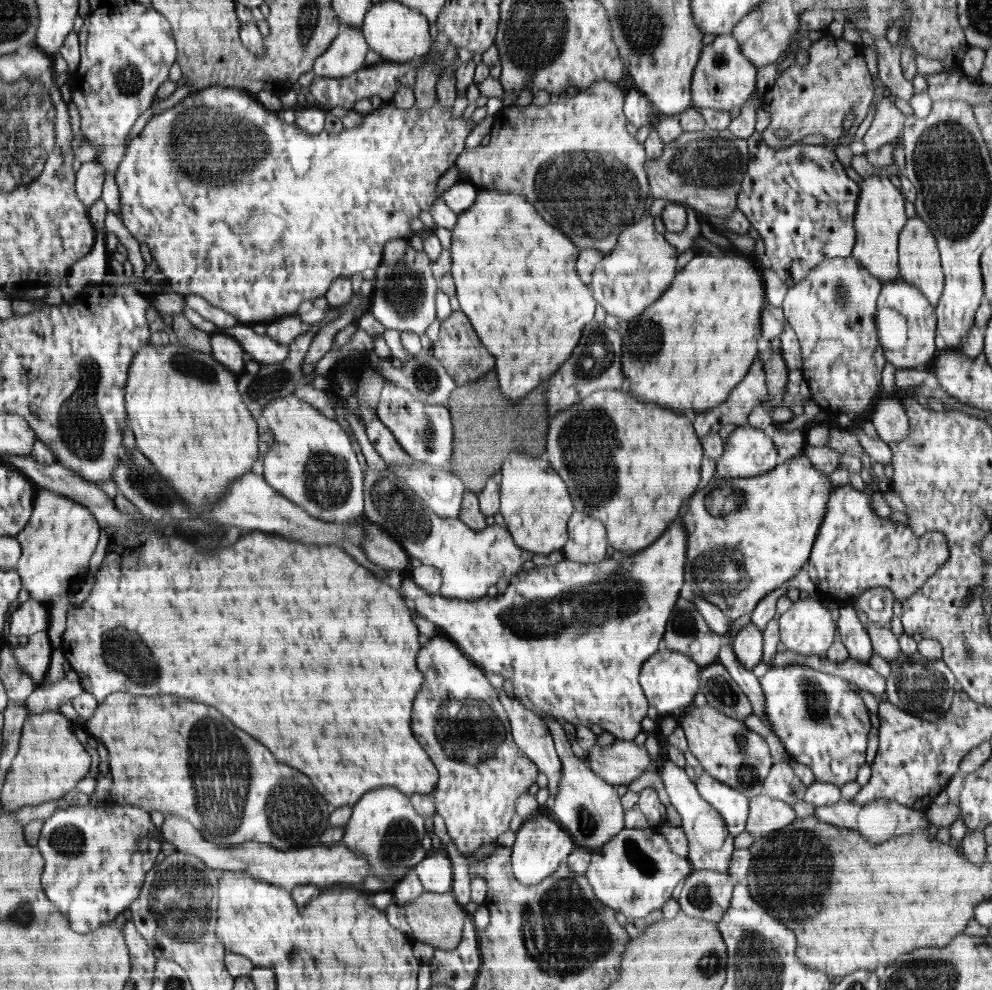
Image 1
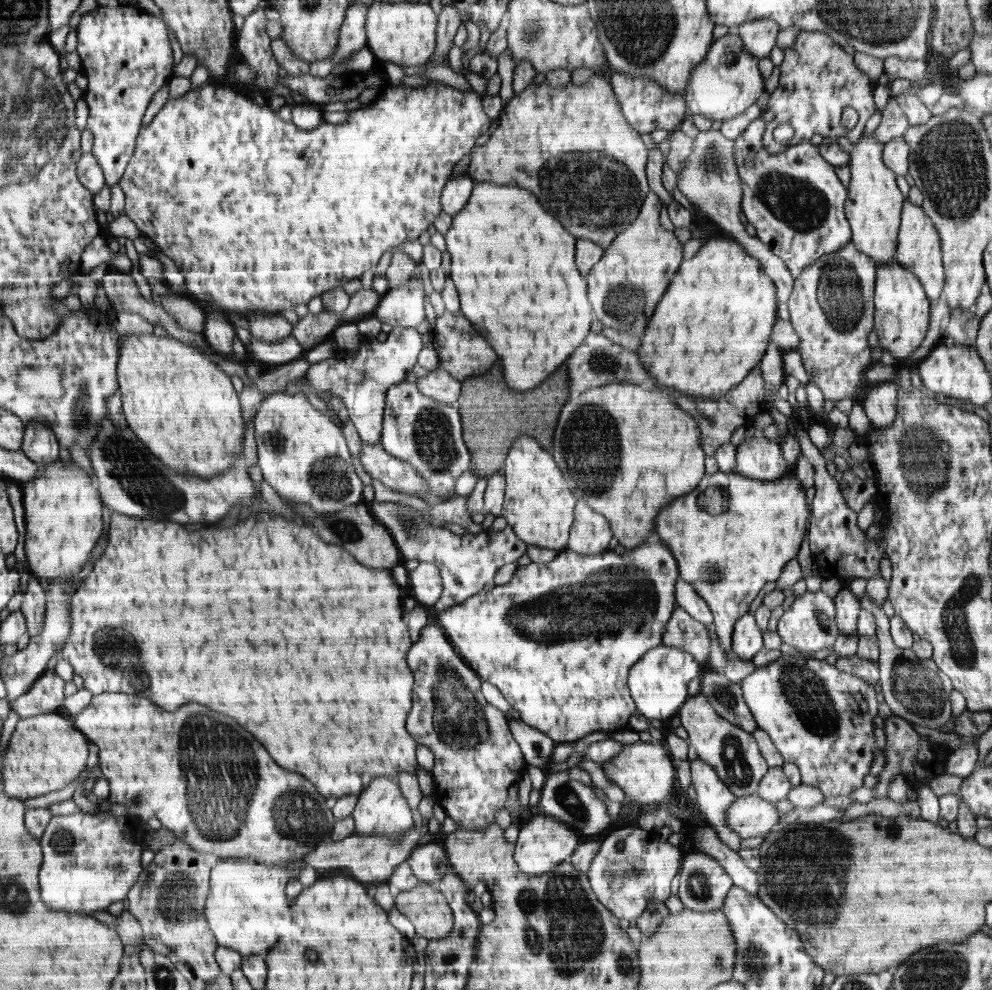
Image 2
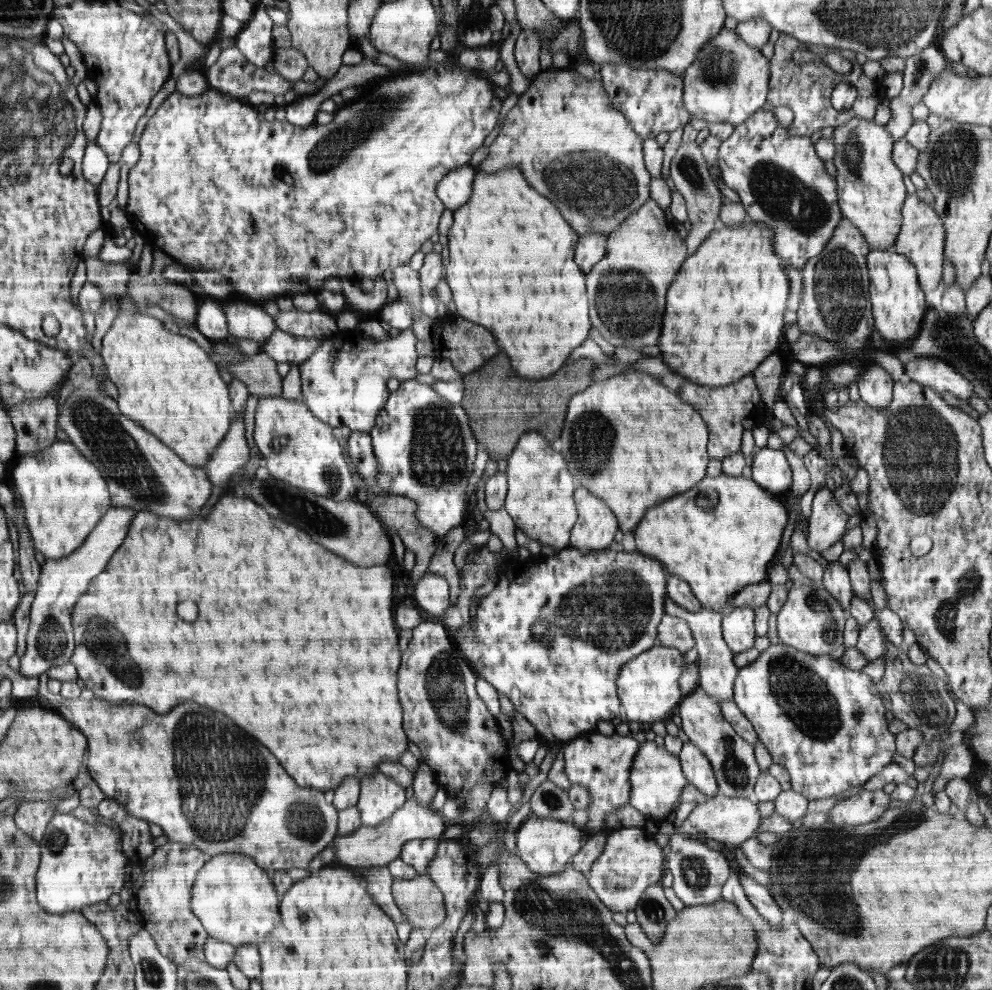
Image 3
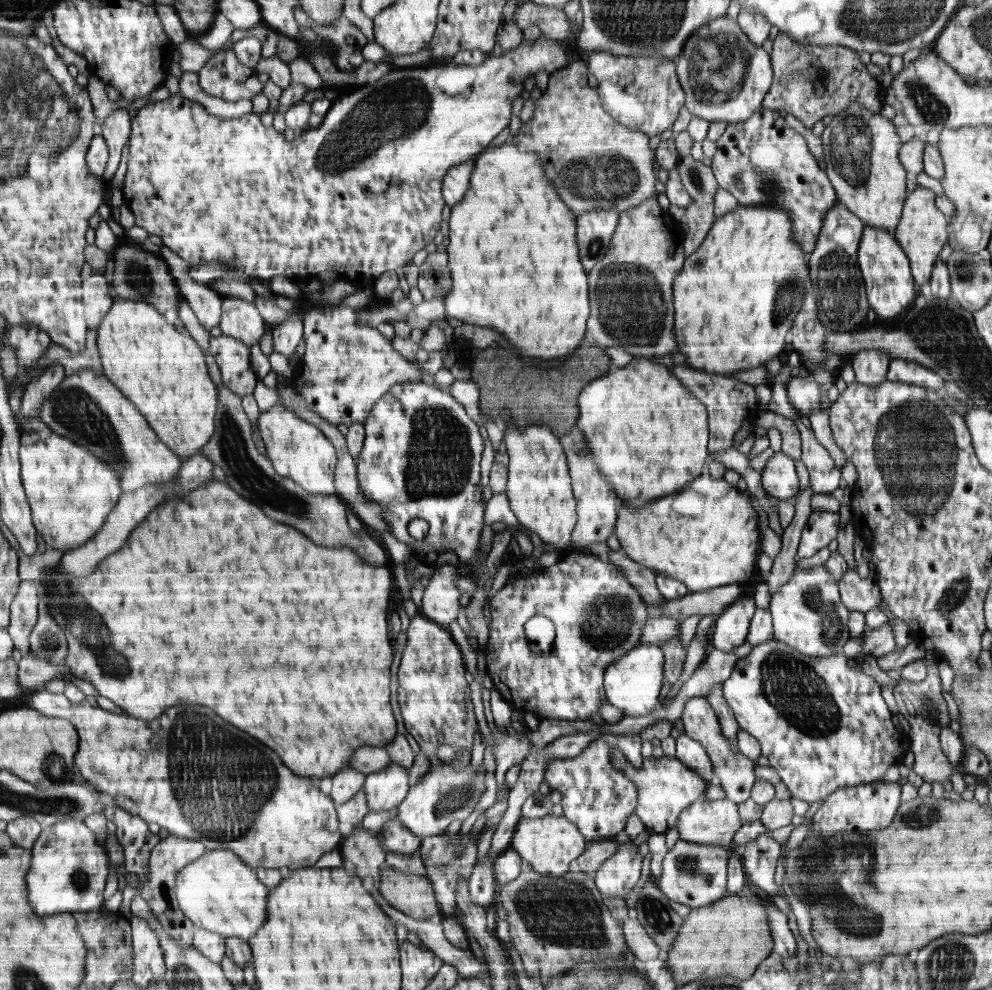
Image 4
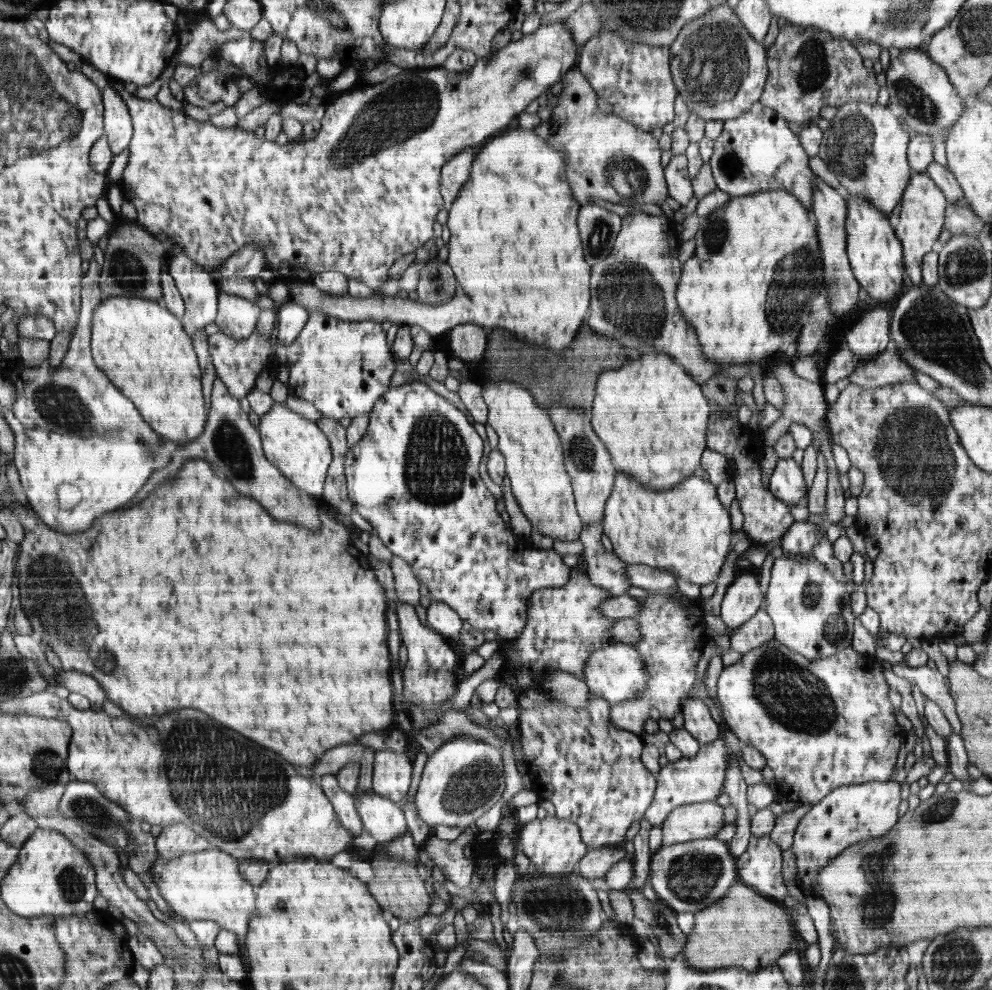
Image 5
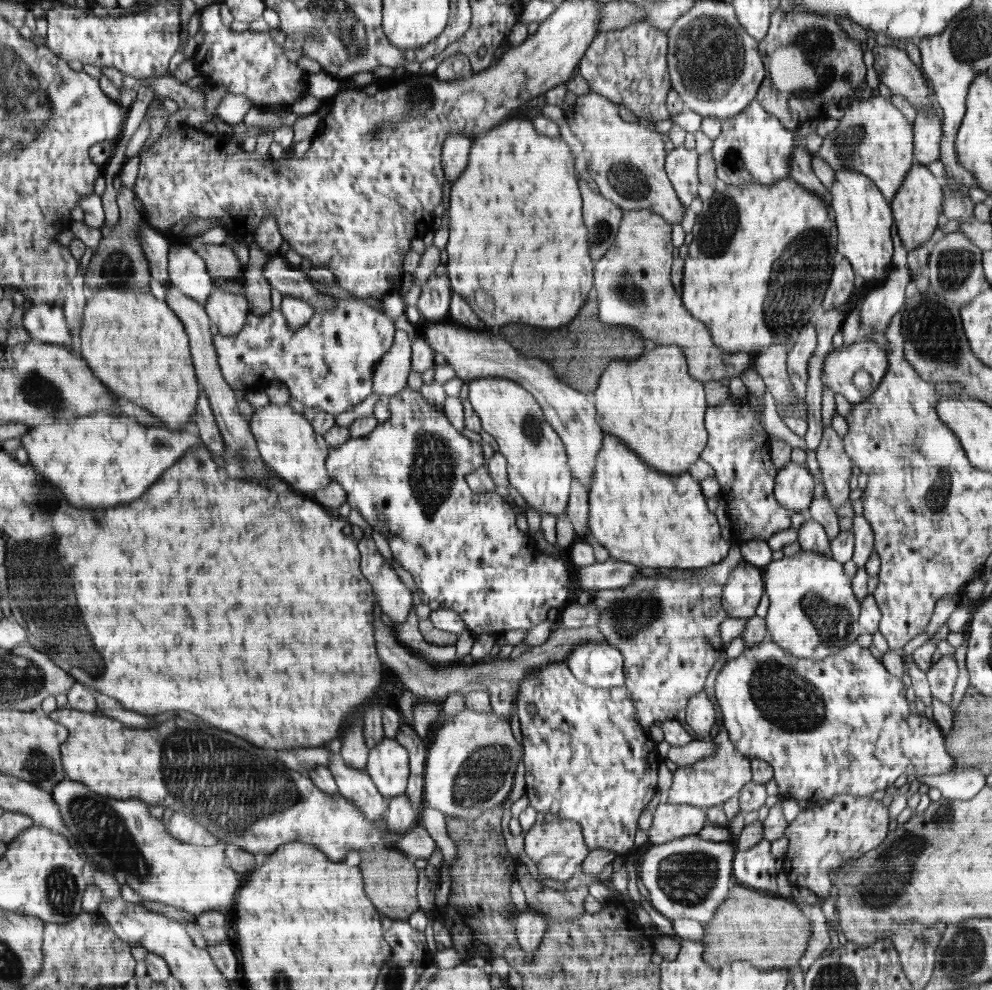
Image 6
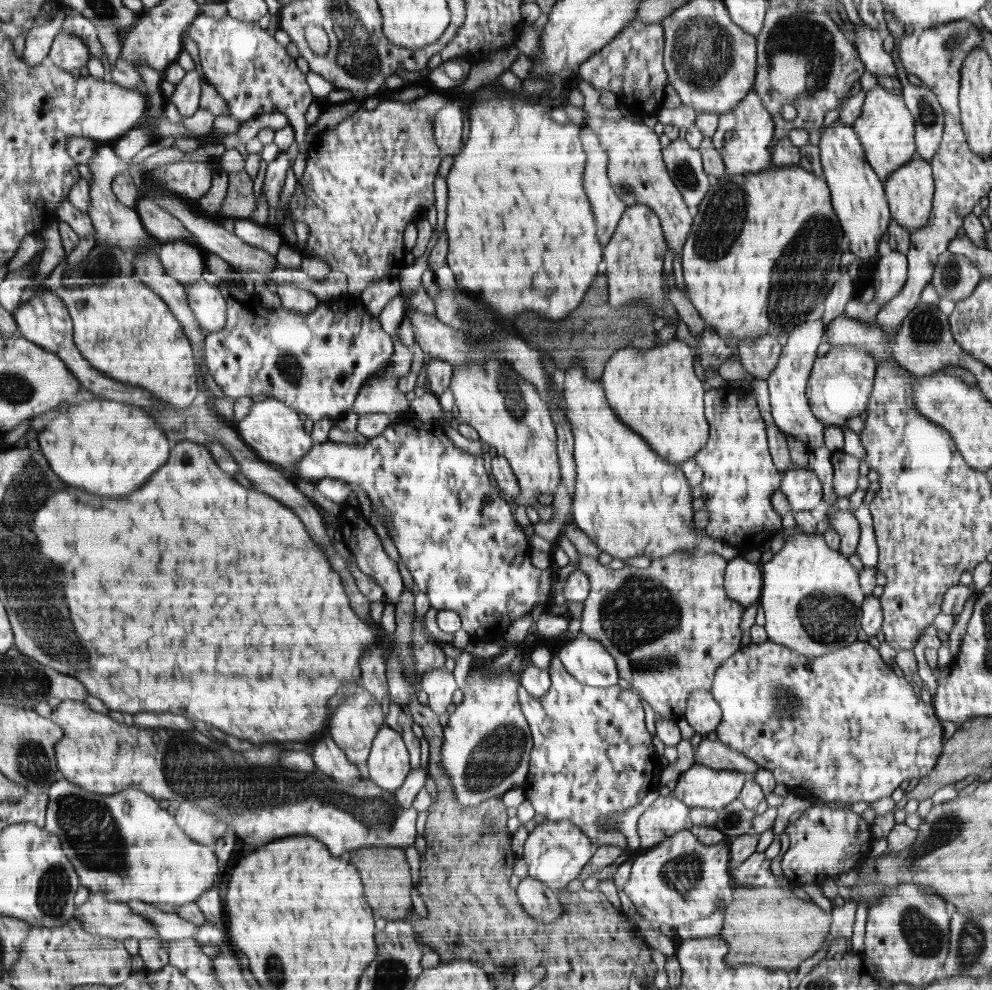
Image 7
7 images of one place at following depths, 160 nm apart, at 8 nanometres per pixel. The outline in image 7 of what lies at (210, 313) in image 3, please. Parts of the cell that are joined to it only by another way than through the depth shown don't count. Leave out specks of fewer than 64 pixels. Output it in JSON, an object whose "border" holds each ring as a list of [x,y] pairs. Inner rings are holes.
{"border":[[[184,240],[163,243],[159,249],[159,259],[166,273],[184,286],[201,277],[205,263],[203,255],[196,246]]]}

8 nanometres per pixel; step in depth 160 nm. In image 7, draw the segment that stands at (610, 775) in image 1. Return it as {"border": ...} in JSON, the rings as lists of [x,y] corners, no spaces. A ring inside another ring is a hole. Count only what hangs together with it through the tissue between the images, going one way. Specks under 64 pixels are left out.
{"border":[[[693,764],[680,775],[672,794],[692,808],[719,811],[739,798],[748,778],[736,770],[716,770]]]}

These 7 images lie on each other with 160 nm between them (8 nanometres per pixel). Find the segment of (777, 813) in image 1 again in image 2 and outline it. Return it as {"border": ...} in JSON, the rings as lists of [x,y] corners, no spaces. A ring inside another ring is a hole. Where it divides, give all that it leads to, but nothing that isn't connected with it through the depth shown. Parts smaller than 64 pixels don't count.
{"border":[[[754,794],[736,797],[727,808],[725,821],[741,839],[746,839],[767,835],[780,816],[775,803]]]}

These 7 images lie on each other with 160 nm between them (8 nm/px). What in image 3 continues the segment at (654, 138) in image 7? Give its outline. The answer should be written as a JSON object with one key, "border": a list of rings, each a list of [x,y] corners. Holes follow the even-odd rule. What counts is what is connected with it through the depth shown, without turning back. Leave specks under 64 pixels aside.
{"border":[[[573,67],[548,69],[540,71],[520,94],[518,104],[507,113],[504,126],[489,146],[488,156],[476,169],[492,174],[516,165],[524,176],[528,176],[532,188],[560,204],[560,212],[568,216],[568,224],[572,224],[580,236],[592,230],[592,233],[602,233],[608,238],[631,212],[650,198],[652,177],[645,168],[643,140],[626,117],[612,106],[602,81],[586,79]]]}

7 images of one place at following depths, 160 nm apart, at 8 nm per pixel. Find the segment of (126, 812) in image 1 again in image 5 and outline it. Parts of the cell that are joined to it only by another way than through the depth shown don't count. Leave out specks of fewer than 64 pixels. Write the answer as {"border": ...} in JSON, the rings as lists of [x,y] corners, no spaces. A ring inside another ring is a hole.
{"border":[[[51,828],[36,829],[22,846],[19,862],[11,867],[3,880],[4,904],[12,913],[28,919],[53,916],[84,915],[92,910],[92,902],[98,896],[99,884],[95,866],[83,849],[72,845],[62,832]]]}

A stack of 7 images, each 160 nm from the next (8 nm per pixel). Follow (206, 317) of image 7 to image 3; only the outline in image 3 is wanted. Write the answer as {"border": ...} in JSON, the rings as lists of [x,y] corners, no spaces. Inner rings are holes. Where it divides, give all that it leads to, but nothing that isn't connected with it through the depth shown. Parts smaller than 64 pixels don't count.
{"border":[[[229,300],[225,302],[225,315],[229,334],[237,339],[263,344],[278,329],[266,309],[253,302]]]}

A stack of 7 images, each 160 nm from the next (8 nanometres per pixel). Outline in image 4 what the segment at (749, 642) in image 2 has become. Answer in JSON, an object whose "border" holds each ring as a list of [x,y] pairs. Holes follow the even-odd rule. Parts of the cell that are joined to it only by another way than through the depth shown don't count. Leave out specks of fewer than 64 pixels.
{"border":[[[751,591],[729,604],[713,622],[713,632],[710,636],[712,649],[734,652],[736,648],[743,645],[756,608]]]}

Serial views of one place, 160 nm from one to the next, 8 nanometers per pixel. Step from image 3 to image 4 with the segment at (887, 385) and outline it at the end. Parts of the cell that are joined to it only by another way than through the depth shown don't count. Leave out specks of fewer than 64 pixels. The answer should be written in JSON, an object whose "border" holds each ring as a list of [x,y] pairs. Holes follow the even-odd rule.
{"border":[[[860,349],[849,359],[854,369],[855,380],[864,386],[878,386],[886,382],[888,372],[889,356],[882,351],[874,349]]]}

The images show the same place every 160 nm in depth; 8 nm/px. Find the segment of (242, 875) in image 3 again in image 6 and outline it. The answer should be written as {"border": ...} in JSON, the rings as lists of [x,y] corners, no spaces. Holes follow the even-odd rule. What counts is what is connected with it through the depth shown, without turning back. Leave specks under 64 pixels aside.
{"border":[[[65,778],[50,792],[63,823],[88,861],[116,877],[120,886],[127,884],[143,900],[174,906],[196,918],[214,911],[232,918],[242,882],[240,874],[228,866],[224,842],[210,847],[184,844],[168,832],[161,818],[152,818],[144,801],[113,799],[90,790]]]}

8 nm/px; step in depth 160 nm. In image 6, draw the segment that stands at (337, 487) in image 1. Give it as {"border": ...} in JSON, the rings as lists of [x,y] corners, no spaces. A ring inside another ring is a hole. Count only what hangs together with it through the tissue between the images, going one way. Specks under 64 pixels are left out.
{"border":[[[270,403],[264,408],[254,410],[251,424],[258,440],[259,452],[263,453],[263,460],[292,490],[314,493],[332,482],[326,465],[331,446],[324,436],[314,432],[304,415],[293,412],[288,404]]]}

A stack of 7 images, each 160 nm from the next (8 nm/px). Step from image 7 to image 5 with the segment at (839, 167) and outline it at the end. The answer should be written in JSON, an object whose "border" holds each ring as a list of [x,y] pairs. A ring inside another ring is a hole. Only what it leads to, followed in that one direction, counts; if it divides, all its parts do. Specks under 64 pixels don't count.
{"border":[[[848,195],[845,201],[846,252],[855,279],[867,294],[878,300],[878,303],[896,302],[902,294],[902,278],[905,272],[902,243],[895,235],[895,230],[890,227],[888,216],[869,203],[868,199]]]}

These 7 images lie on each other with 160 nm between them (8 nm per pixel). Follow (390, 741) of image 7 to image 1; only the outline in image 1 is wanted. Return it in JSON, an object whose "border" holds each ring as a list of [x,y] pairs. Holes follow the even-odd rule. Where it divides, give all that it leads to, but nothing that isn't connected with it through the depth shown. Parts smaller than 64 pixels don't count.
{"border":[[[395,786],[378,787],[374,791],[367,792],[358,803],[352,805],[351,817],[344,826],[345,833],[342,843],[346,848],[352,849],[352,852],[360,854],[368,860],[368,864],[371,865],[371,876],[382,878],[386,882],[382,891],[389,890],[392,892],[397,884],[402,881],[402,878],[426,856],[424,854],[425,849],[422,847],[422,838],[425,836],[426,830],[424,819],[416,812],[408,794],[400,792],[400,789]]]}

